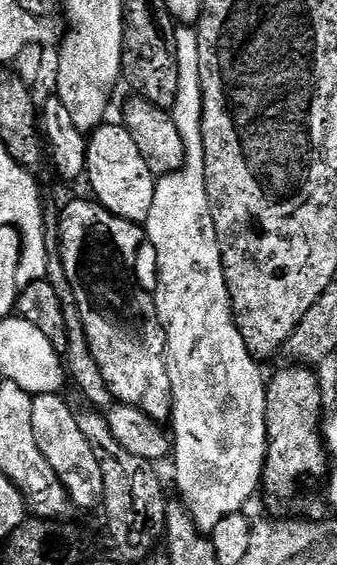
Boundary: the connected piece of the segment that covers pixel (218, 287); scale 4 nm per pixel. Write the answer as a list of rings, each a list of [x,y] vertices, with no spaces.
[[[179,26],[175,29],[175,44],[177,70],[177,102],[169,109],[173,122],[177,126],[177,134],[181,134],[181,142],[185,146],[185,158],[183,164],[175,172],[167,176],[158,177],[155,181],[155,193],[153,194],[153,207],[149,210],[149,218],[145,221],[145,240],[155,251],[155,264],[159,267],[159,292],[154,293],[155,305],[161,326],[165,330],[167,339],[167,369],[169,370],[169,386],[171,387],[171,419],[169,421],[169,432],[173,437],[173,461],[175,460],[175,488],[179,491],[178,499],[182,501],[193,522],[200,531],[209,534],[221,522],[221,518],[229,518],[229,514],[243,512],[246,504],[255,496],[255,491],[260,491],[263,478],[263,463],[267,460],[267,385],[268,381],[263,380],[263,372],[260,361],[252,356],[250,350],[245,346],[245,338],[235,325],[235,317],[231,315],[231,299],[225,282],[225,270],[223,269],[223,255],[217,238],[217,230],[213,222],[213,214],[209,206],[209,196],[205,186],[205,142],[201,122],[203,121],[203,91],[201,90],[201,54],[199,53],[199,33],[194,27]]]

